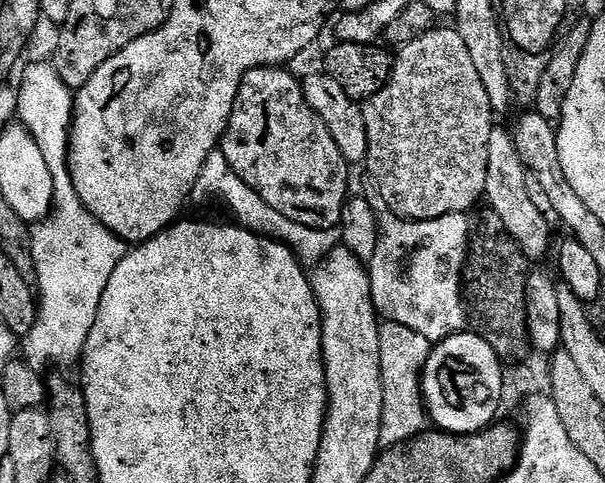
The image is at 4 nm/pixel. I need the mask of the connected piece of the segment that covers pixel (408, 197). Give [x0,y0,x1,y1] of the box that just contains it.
[362,26,496,220]

